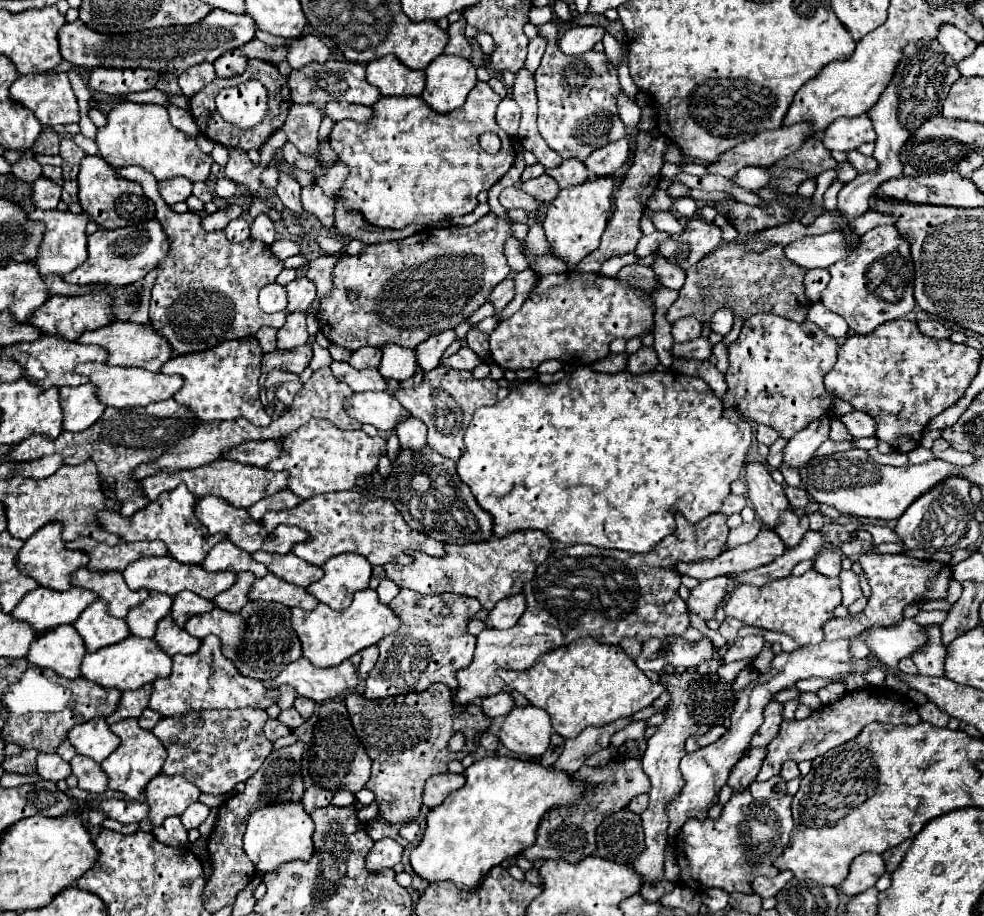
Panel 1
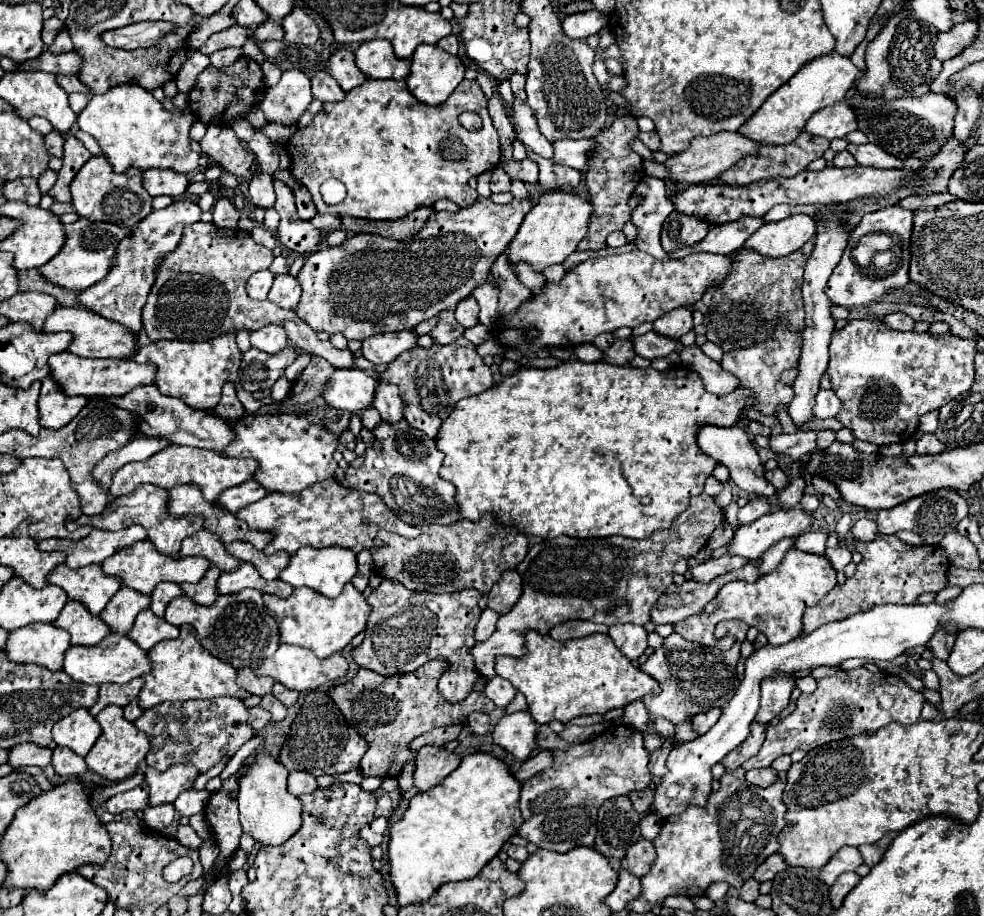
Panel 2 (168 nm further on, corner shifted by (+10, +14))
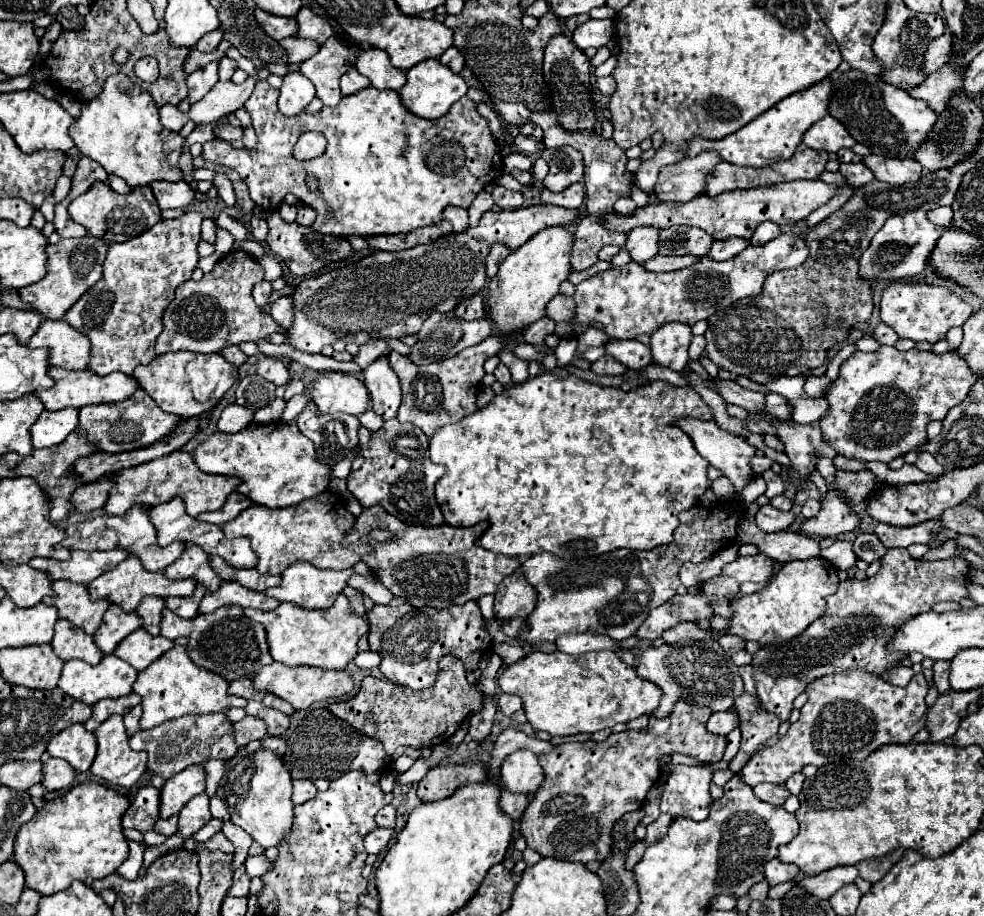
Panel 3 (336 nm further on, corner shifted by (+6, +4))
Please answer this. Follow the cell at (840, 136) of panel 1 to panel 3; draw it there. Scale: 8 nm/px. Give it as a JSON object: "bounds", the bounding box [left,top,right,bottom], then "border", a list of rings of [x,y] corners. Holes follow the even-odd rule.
{"bounds":[802,116,856,152],"border":[[[824,116],[822,120],[818,120],[804,134],[802,142],[806,142],[806,146],[814,150],[826,150],[826,152],[838,152],[842,148],[851,149],[856,144],[856,140],[848,134],[844,124],[840,124],[832,116]]]}

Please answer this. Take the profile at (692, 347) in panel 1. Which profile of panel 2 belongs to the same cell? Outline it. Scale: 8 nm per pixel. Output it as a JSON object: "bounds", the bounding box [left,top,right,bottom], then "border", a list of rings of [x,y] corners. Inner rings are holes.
{"bounds":[630,332,678,360],"border":[[[648,332],[644,336],[632,336],[630,342],[632,342],[634,352],[638,356],[642,356],[642,358],[648,358],[648,360],[664,358],[670,352],[674,352],[676,346],[678,346],[678,342],[672,342],[670,338],[664,338],[664,336],[656,334],[656,332]]]}

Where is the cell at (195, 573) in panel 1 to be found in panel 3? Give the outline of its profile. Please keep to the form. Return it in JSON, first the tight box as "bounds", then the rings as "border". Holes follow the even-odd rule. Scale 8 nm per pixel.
{"bounds":[88,556,198,612],"border":[[[128,556],[122,564],[118,564],[116,568],[112,568],[112,570],[100,574],[96,580],[92,580],[88,584],[88,592],[90,592],[92,600],[108,598],[112,604],[120,604],[126,612],[132,612],[136,608],[136,604],[140,604],[140,600],[144,596],[162,596],[162,598],[168,598],[168,596],[192,596],[196,586],[198,586],[198,582],[192,580],[192,578],[188,578],[188,580],[168,580],[162,572],[160,574],[144,572],[144,566],[140,564],[140,560],[136,560],[136,556]]]}

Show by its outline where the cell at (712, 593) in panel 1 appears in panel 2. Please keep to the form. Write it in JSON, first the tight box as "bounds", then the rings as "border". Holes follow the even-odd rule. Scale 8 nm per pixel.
{"bounds":[690,554,750,582],"border":[[[726,554],[726,556],[720,556],[720,558],[708,560],[704,564],[696,564],[694,568],[690,568],[690,572],[692,572],[694,580],[698,580],[698,582],[712,582],[716,576],[732,572],[732,570],[738,570],[748,562],[750,562],[748,558]]]}

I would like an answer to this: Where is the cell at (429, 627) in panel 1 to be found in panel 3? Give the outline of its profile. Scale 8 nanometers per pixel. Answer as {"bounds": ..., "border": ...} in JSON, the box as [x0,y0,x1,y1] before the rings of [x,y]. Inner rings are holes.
{"bounds":[368,602,492,690],"border":[[[404,602],[400,608],[392,604],[374,606],[368,612],[368,622],[370,650],[382,656],[382,662],[378,666],[380,674],[386,680],[408,686],[412,690],[422,690],[434,684],[438,662],[446,654],[460,658],[466,664],[468,682],[476,684],[480,678],[478,662],[492,648],[492,638],[484,628],[478,602],[468,602],[464,606],[452,606],[446,610],[414,608],[408,602]]]}

